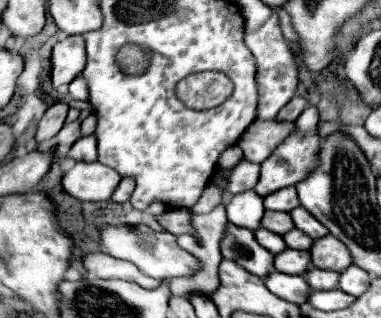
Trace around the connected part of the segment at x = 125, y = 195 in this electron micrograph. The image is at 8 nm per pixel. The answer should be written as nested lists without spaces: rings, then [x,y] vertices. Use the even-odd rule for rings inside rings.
[[[130,176],[124,178],[124,180],[118,184],[116,192],[112,194],[112,200],[114,200],[114,202],[126,202],[126,200],[132,196],[134,188],[136,188],[136,180],[130,178]]]

